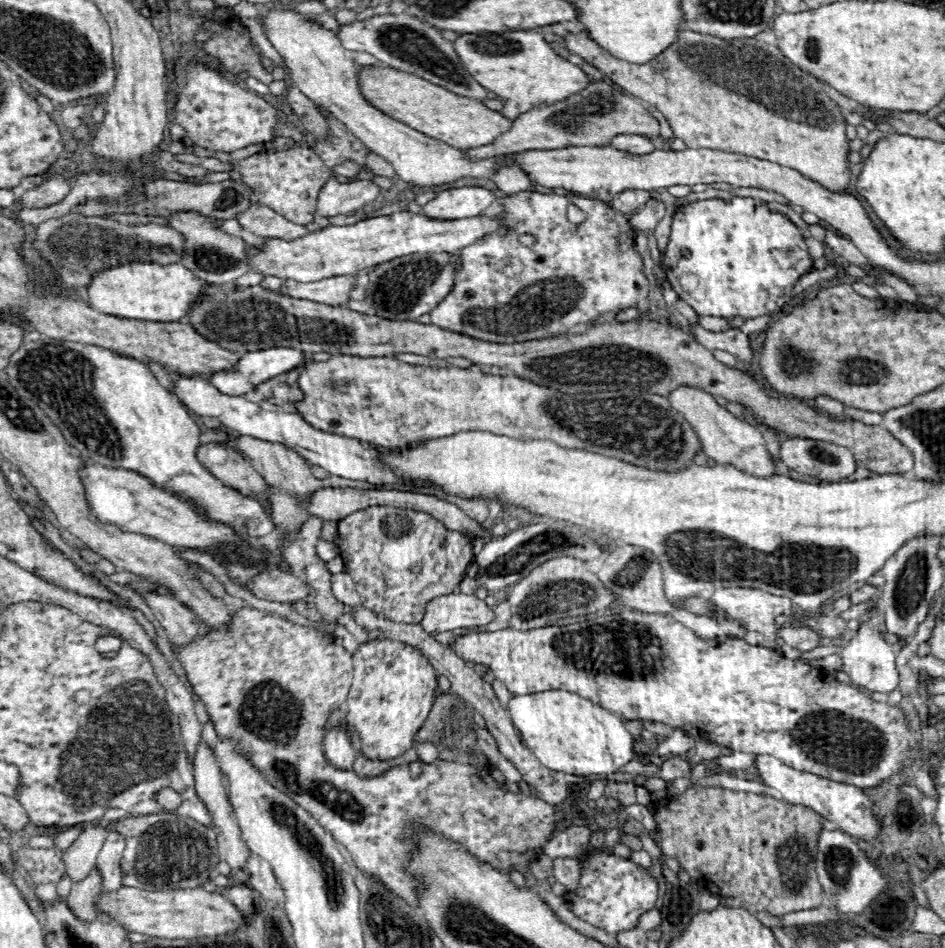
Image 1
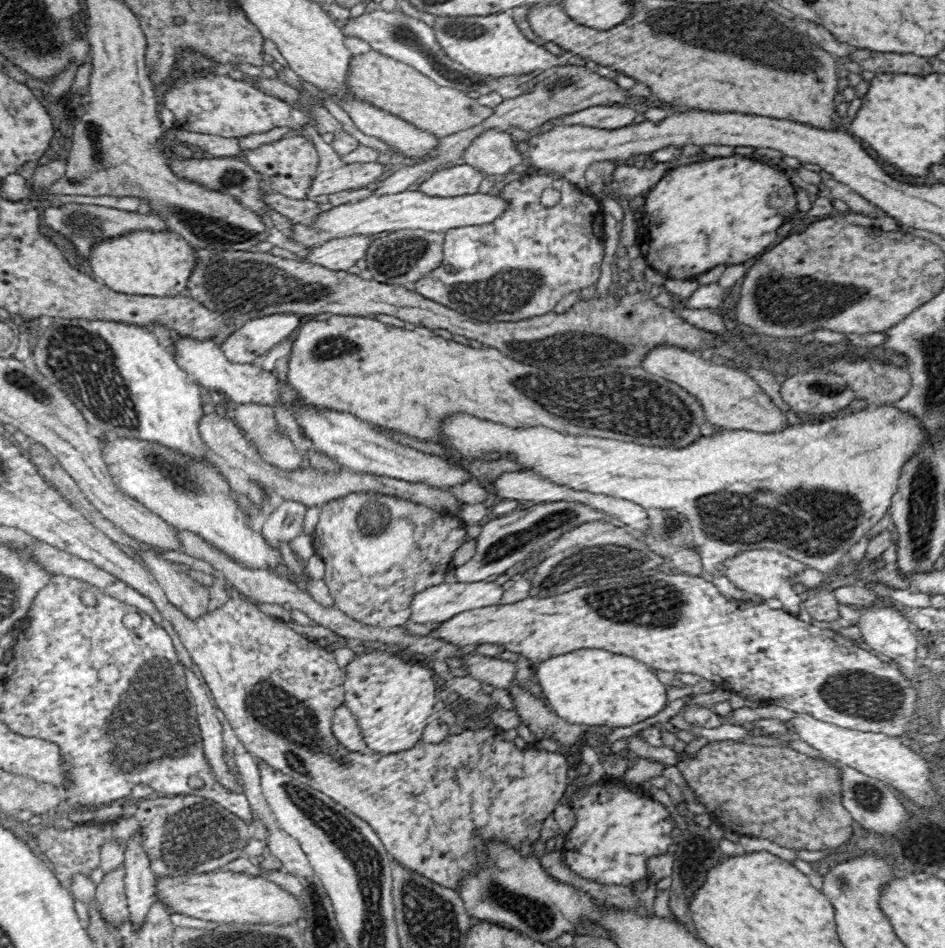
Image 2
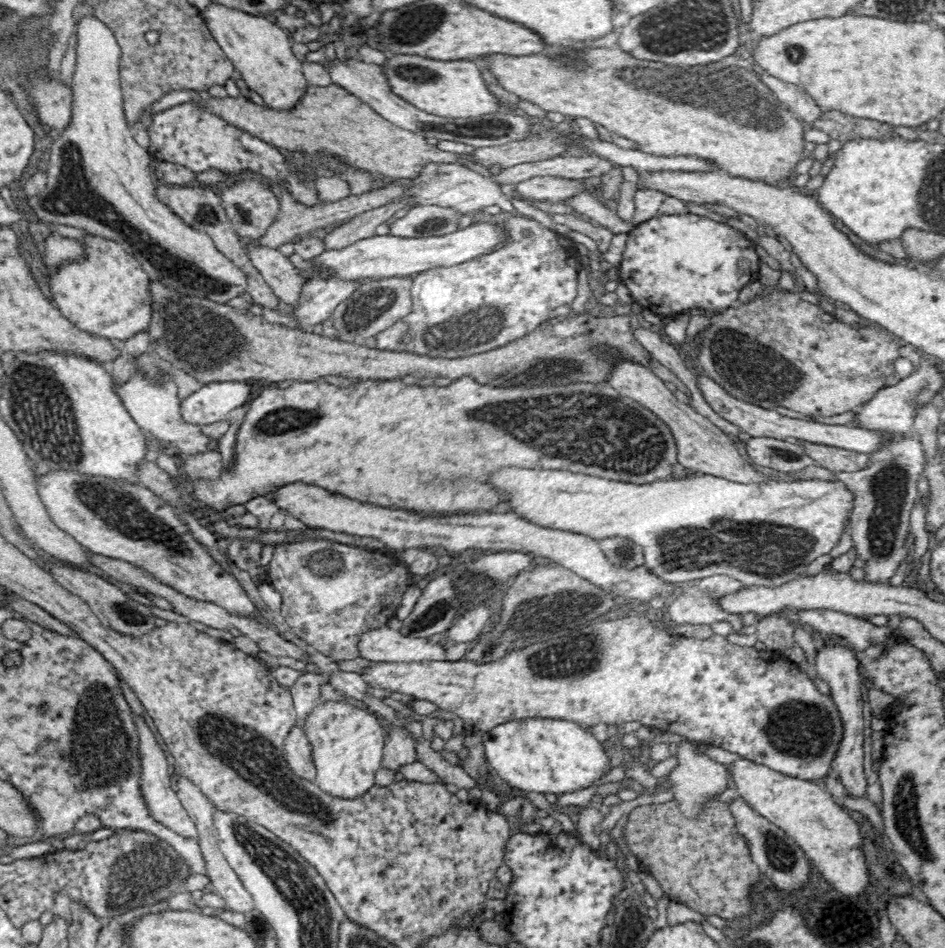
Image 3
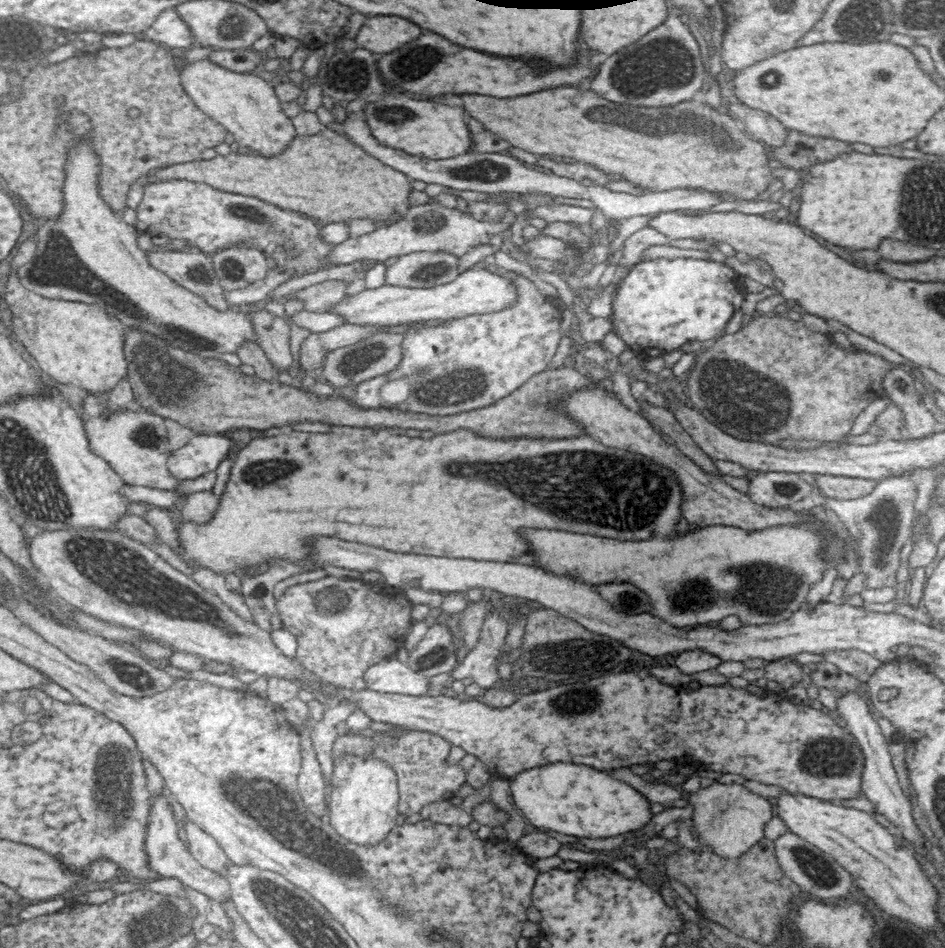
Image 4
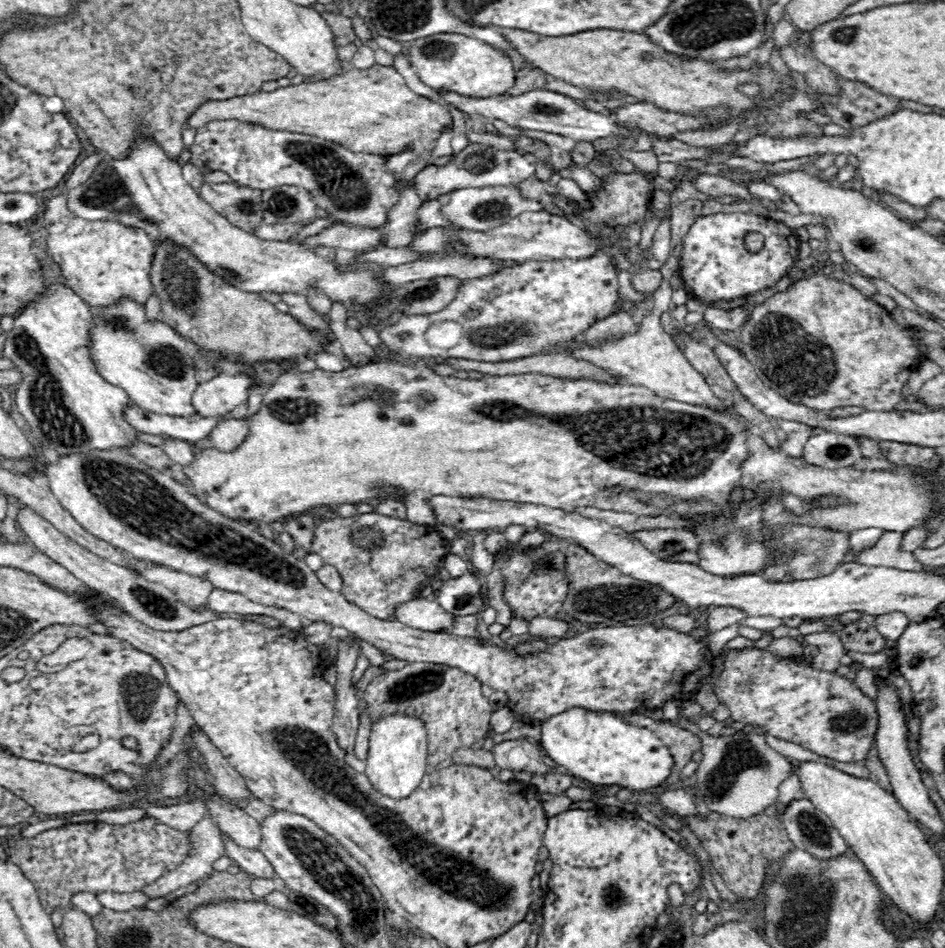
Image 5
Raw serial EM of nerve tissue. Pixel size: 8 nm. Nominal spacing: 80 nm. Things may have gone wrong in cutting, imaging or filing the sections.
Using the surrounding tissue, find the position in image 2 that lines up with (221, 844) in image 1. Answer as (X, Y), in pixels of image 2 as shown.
(253, 829)

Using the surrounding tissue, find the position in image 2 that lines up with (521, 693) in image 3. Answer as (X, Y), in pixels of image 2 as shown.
(586, 628)

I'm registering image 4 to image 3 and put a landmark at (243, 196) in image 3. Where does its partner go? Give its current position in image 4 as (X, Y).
(231, 254)

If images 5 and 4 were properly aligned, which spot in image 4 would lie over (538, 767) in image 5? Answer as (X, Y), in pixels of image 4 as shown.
(518, 826)

